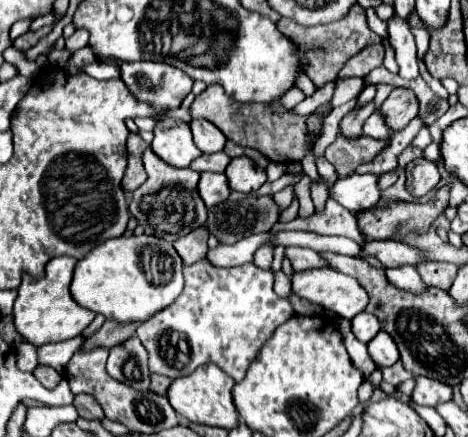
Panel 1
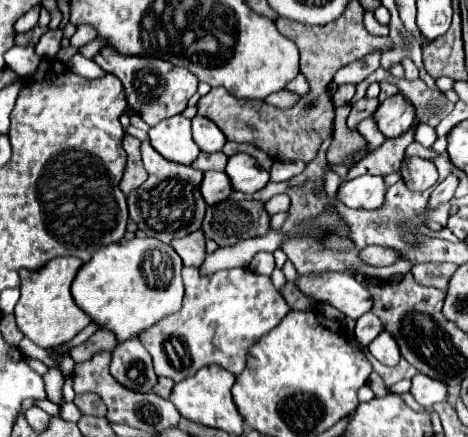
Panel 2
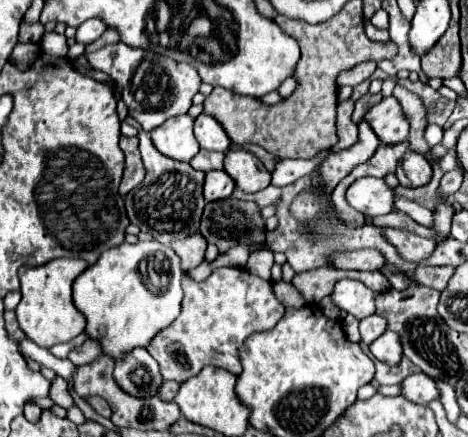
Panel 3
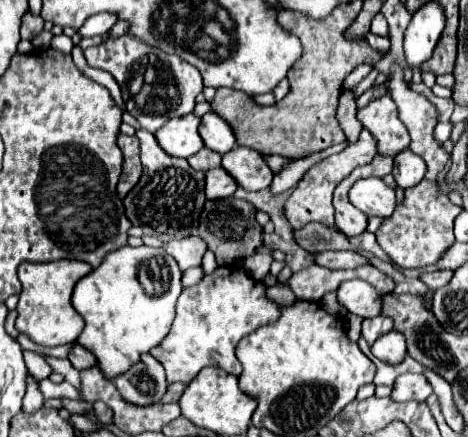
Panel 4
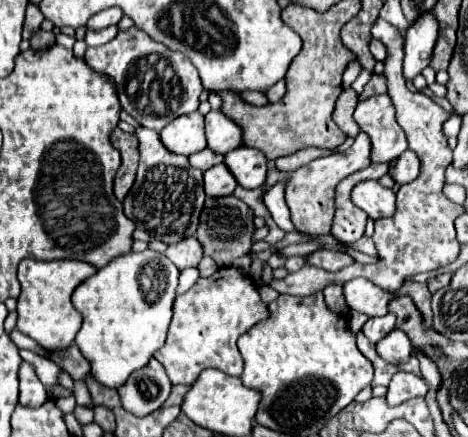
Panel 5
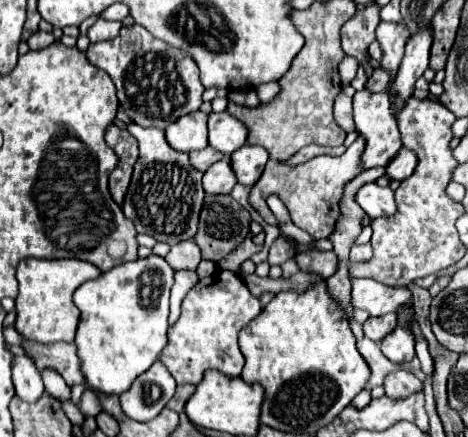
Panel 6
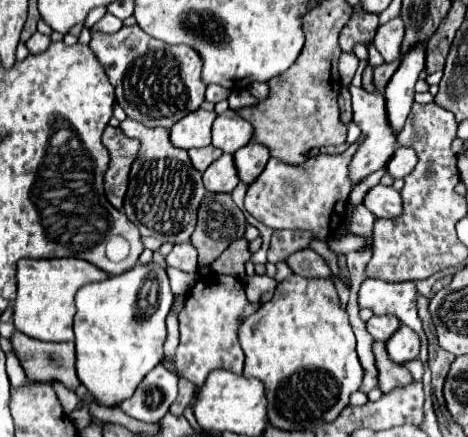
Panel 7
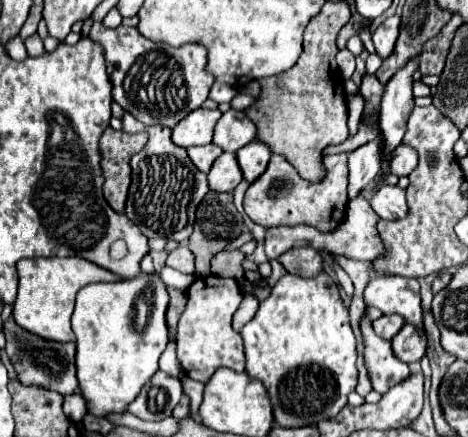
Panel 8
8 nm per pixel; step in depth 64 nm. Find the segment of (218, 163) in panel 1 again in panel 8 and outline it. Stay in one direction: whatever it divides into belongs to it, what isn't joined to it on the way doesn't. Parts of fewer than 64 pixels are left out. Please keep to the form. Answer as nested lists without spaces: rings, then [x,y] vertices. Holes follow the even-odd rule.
[[[208,144],[208,146],[192,146],[188,148],[188,156],[190,160],[196,164],[198,170],[202,170],[204,174],[210,170],[210,166],[214,164],[214,160],[222,154],[222,148],[218,148],[216,144]]]

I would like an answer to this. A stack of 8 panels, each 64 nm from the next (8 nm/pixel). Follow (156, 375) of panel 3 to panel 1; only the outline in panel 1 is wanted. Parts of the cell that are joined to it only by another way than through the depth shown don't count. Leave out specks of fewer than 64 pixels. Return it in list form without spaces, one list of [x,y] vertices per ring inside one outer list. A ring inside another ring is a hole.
[[[136,336],[110,348],[106,370],[112,378],[116,378],[122,384],[128,384],[130,388],[136,388],[142,392],[150,388],[148,352]]]

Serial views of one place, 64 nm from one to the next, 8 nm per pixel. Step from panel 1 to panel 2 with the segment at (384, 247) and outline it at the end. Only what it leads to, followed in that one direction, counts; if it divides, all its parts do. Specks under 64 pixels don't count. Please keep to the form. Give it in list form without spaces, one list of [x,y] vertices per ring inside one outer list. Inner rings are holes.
[[[366,246],[364,250],[360,250],[360,258],[368,266],[388,266],[400,260],[396,252],[392,252],[390,248],[382,248],[382,246]]]

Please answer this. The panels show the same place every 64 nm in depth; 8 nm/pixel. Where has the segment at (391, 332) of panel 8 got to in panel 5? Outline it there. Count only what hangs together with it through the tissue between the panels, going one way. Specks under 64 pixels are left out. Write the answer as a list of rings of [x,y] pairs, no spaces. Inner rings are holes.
[[[386,314],[382,318],[368,318],[368,322],[364,324],[362,332],[364,332],[364,336],[370,342],[376,344],[380,338],[384,338],[388,332],[392,332],[394,322],[396,322],[396,316],[394,314]]]

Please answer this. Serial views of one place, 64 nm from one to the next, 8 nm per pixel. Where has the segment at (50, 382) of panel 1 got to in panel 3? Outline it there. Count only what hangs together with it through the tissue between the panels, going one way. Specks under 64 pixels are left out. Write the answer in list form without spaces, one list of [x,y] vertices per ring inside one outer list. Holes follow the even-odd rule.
[[[60,376],[52,382],[50,398],[52,398],[58,406],[62,406],[62,408],[70,408],[70,406],[74,404],[74,402],[72,402],[72,396],[68,394],[68,382],[66,382],[64,378],[60,378]]]

